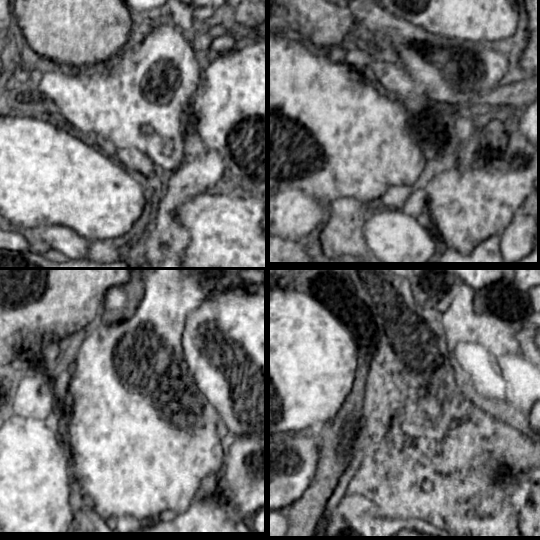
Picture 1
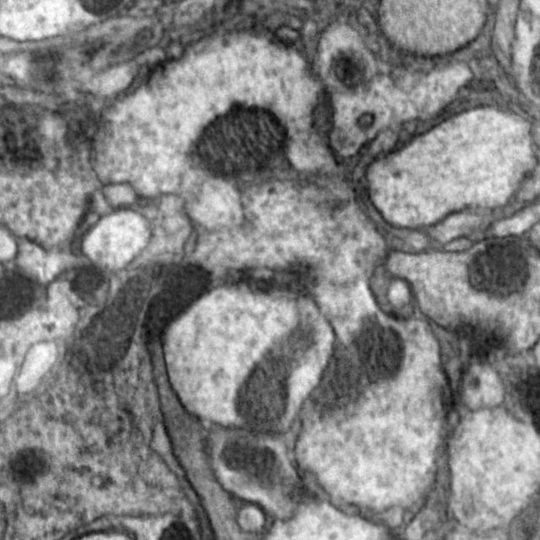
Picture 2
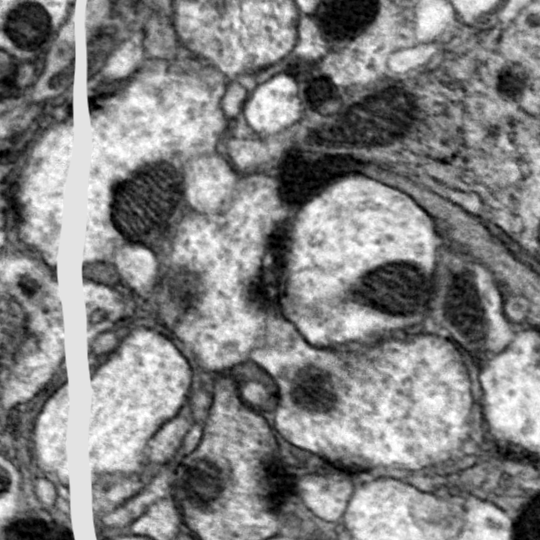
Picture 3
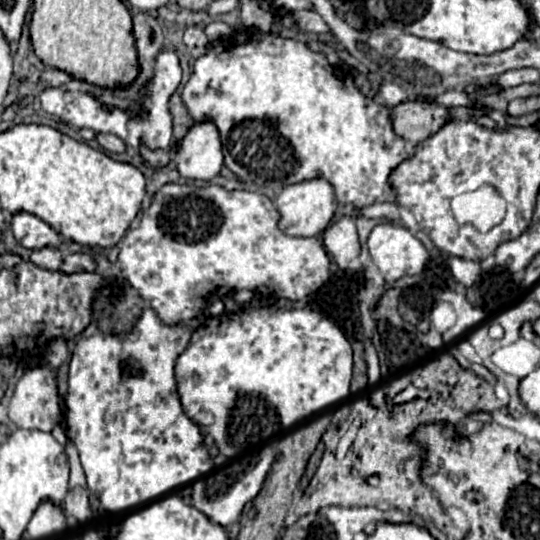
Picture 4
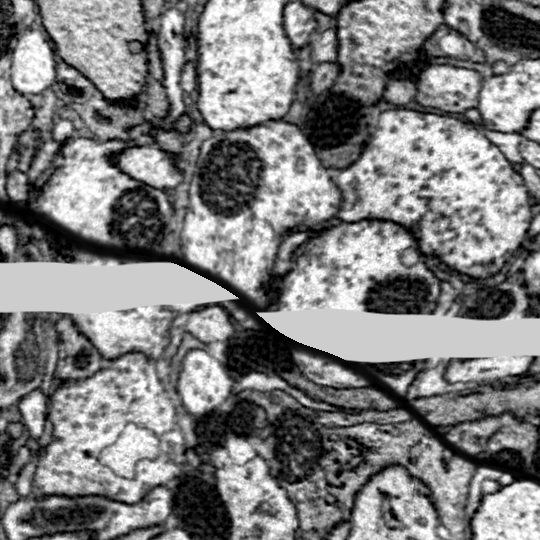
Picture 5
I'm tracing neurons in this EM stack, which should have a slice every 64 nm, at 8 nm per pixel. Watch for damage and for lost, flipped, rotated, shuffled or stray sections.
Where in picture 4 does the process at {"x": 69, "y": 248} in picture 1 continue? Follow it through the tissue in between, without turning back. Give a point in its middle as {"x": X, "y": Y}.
{"x": 31, "y": 232}

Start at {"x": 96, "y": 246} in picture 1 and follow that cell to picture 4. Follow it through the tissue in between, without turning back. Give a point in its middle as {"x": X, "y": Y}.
{"x": 83, "y": 262}

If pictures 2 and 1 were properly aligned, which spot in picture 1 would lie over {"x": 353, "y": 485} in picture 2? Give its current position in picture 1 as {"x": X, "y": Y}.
{"x": 165, "y": 491}

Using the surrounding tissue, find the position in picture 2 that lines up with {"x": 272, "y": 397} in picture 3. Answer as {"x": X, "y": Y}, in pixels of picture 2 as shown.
{"x": 398, "y": 312}

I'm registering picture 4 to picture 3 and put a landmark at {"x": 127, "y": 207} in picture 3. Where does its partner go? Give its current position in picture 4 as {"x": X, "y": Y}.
{"x": 254, "y": 136}

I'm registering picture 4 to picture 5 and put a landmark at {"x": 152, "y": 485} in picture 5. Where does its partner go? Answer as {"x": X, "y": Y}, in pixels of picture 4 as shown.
{"x": 502, "y": 239}

